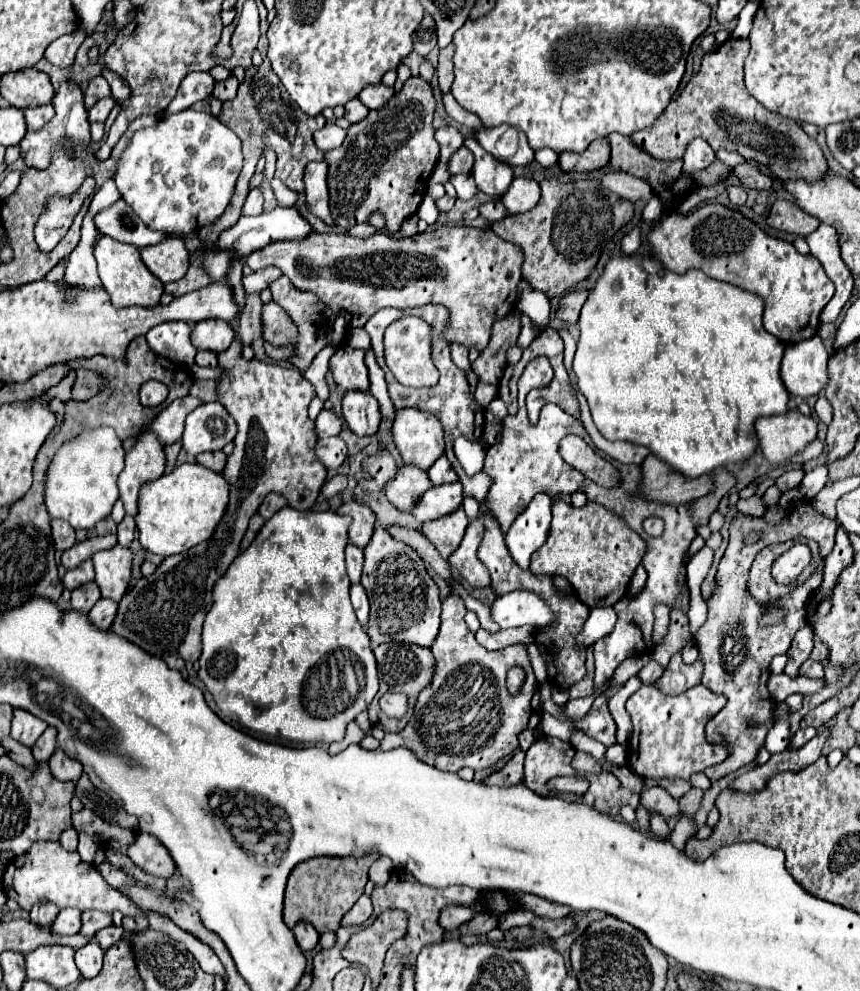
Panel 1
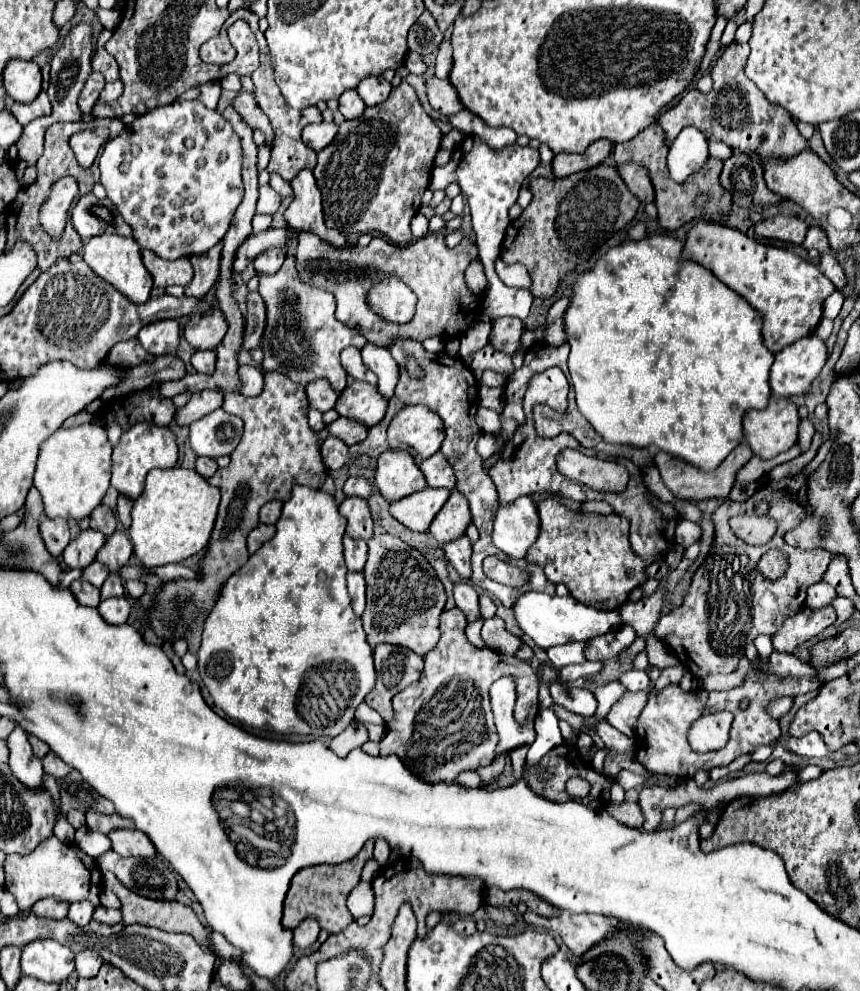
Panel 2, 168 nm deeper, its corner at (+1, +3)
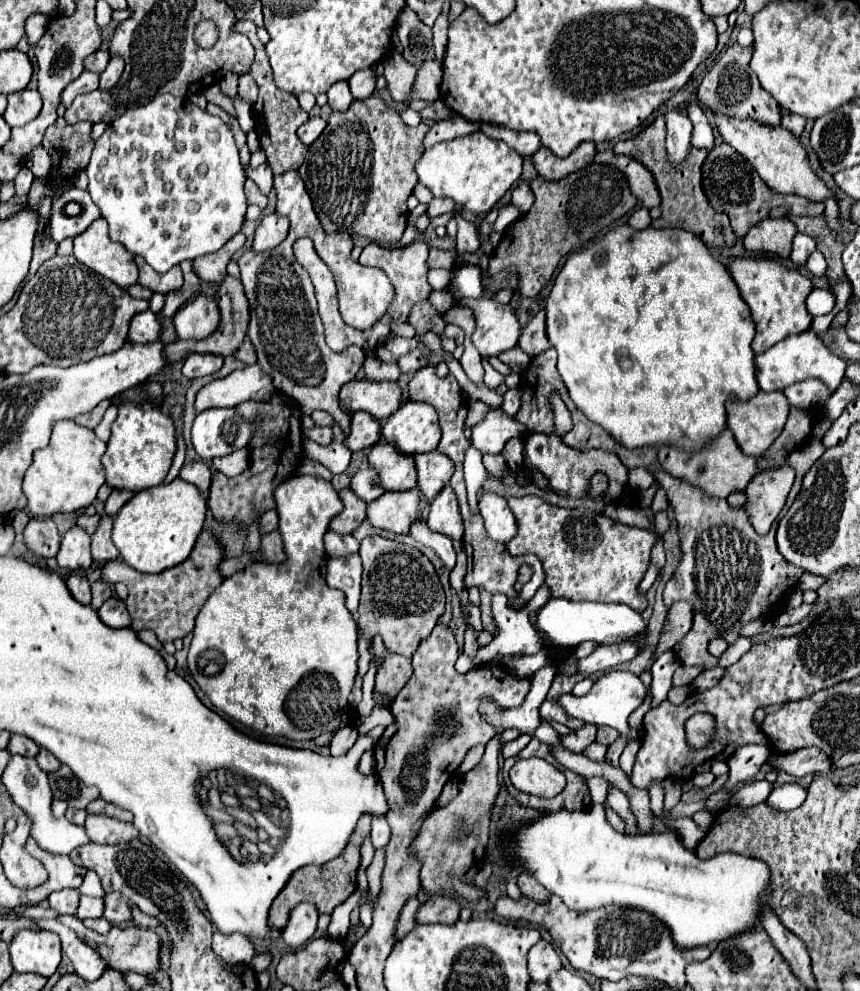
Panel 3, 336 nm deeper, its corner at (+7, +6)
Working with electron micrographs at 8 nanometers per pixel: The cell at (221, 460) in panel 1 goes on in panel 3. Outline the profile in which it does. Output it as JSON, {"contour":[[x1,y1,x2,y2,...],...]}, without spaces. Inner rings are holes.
{"contour":[[196,461,196,463,190,463,190,465,184,465,182,471,180,471,180,477,188,483,194,483,200,491,206,491,208,489,208,483,210,483,210,467,204,463,204,461]]}

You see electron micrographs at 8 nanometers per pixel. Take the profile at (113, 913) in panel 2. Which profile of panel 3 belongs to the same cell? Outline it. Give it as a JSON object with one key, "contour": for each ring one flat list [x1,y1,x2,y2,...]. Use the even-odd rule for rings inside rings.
{"contour":[[108,893,104,897,104,919,108,919,112,925,130,921,130,903,120,893]]}

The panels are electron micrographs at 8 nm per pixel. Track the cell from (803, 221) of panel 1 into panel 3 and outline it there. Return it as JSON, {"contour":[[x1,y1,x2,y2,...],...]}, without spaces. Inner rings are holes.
{"contour":[[764,219,752,225,744,237,744,247,752,251,768,251,778,257,788,257,792,251,792,239,796,235,796,225,790,219]]}

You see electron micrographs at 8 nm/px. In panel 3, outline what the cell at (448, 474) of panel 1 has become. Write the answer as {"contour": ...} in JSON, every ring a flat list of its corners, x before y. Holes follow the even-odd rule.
{"contour":[[440,451,420,453,414,457,418,469,418,487,428,501,432,501,440,489,450,481,454,473,454,463]]}

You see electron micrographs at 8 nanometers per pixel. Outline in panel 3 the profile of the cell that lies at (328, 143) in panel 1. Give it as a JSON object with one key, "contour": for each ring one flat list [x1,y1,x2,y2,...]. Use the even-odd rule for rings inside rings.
{"contour":[[314,117,298,129,298,137,304,145,312,145,318,139,318,135,324,131,324,127,326,127,326,121,322,117]]}

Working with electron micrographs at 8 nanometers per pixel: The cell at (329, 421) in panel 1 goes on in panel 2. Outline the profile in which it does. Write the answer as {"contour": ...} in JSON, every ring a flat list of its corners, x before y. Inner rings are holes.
{"contour":[[338,418,336,422,328,424,326,428,328,428,328,432,332,436,340,438,348,446,364,442,366,440,366,432,368,432,368,428,362,422,356,422,356,420,350,420,350,418]]}

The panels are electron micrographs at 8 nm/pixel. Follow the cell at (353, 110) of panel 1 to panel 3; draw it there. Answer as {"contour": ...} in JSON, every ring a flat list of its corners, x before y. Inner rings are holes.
{"contour":[[340,81,340,83,332,85,332,89,328,91,328,105,332,107,332,111,348,111,352,101,354,101,354,97,350,93,348,81]]}

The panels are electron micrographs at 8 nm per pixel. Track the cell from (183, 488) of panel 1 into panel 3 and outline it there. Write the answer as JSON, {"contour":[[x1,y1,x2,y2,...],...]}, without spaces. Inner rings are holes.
{"contour":[[176,477,172,483,136,493,116,515,112,541,130,567,142,573,160,573,188,559,204,527,206,509,206,499,198,487]]}

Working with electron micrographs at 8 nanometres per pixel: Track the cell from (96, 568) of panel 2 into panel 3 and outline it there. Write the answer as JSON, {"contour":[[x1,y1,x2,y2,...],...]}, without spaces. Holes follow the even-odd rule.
{"contour":[[202,531,198,543,194,545,192,555,180,565,170,567,162,573,140,573,130,565,126,565,124,561,114,559,102,565,102,581,112,585,122,581,128,587,130,597,126,599,126,607,134,631,152,629,162,643,168,643,174,639,182,639,194,629,196,615,200,613,208,595,222,583,222,577,216,571,220,561,222,561,220,545,208,531]]}

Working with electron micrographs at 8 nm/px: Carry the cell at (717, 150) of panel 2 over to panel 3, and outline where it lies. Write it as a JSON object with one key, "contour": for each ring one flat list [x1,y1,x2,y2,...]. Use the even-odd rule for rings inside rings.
{"contour":[[697,90,694,91,690,97,688,117,690,117,692,125,694,125,692,145,710,151,710,149,716,145,716,143,714,143,714,131,712,131,712,125,710,125,706,113,704,113,697,104]]}

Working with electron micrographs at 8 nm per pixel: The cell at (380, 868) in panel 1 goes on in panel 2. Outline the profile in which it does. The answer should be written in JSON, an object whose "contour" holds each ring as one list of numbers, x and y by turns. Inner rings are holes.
{"contour":[[380,838,380,840,376,840,374,858,378,860,378,864,380,864,380,866,384,866,384,864,388,862,388,856,390,856,390,846,388,846,388,842,382,842,382,838]]}

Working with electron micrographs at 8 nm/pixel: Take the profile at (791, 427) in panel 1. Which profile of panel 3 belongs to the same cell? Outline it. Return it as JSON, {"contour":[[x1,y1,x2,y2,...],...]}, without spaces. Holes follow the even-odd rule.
{"contour":[[760,391,758,395,754,395,748,401,738,401,736,397,730,397,726,403,726,411,728,411,728,429,734,433,734,439,740,445,740,449,746,455,760,457,768,451,768,447,782,433,788,411,790,411,790,403,788,403,786,395,780,391,772,391,772,393]]}

